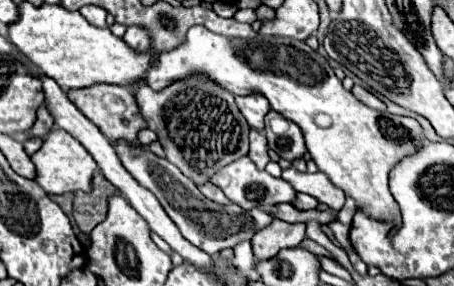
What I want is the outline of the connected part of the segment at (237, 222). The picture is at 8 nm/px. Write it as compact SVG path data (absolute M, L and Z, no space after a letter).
M117 142L113 144L113 148L117 150L123 166L127 168L127 172L147 190L151 190L157 200L161 202L161 206L165 208L167 216L175 222L175 226L179 228L181 236L185 240L189 240L193 246L197 246L199 250L209 252L209 256L219 254L225 248L233 248L237 242L243 240L251 240L251 236L255 232L259 232L261 228L265 228L273 216L263 212L261 208L253 208L253 210L243 210L237 204L215 204L211 200L207 200L199 188L185 176L181 174L181 170L171 164L165 158L157 158L149 148L131 148L127 142Z

